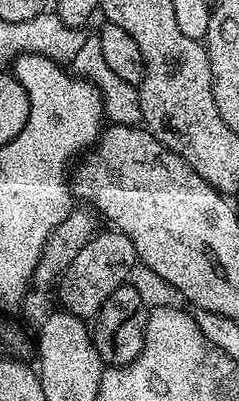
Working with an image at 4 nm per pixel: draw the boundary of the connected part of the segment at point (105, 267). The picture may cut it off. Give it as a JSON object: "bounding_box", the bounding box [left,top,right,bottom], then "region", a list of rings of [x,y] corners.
{"bounding_box":[56,231,136,322],"region":[[[99,231],[90,239],[88,246],[84,246],[84,250],[80,250],[80,254],[76,254],[72,266],[68,266],[68,270],[64,270],[61,280],[56,285],[58,300],[62,303],[59,305],[65,311],[71,312],[73,316],[79,316],[87,322],[93,321],[100,306],[104,306],[104,302],[108,302],[108,294],[112,294],[112,290],[116,290],[131,279],[130,271],[133,270],[134,264],[136,268],[132,241],[122,232],[109,231]]]}

